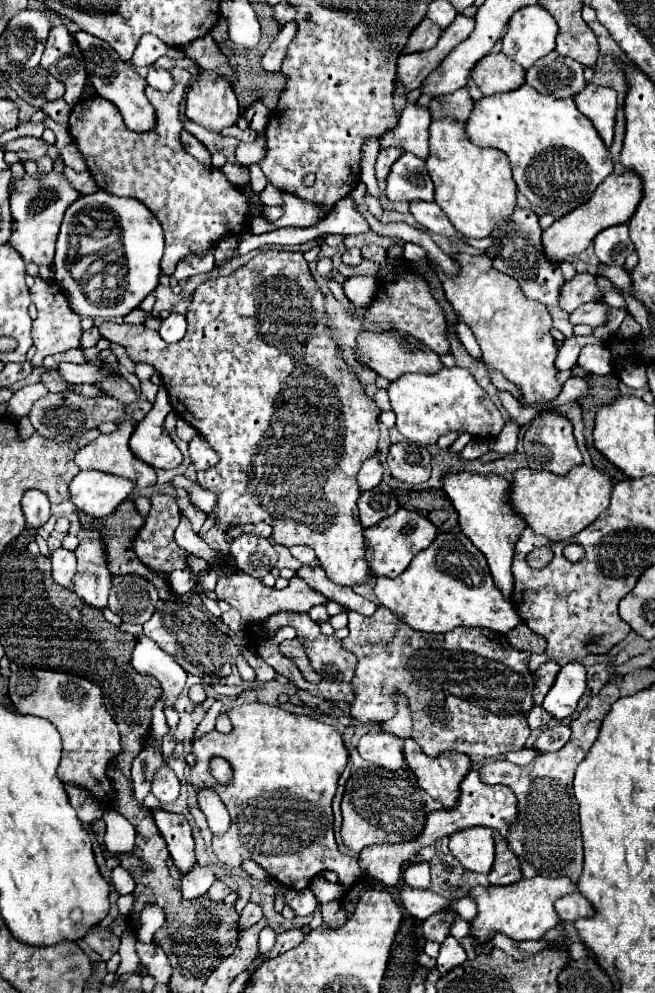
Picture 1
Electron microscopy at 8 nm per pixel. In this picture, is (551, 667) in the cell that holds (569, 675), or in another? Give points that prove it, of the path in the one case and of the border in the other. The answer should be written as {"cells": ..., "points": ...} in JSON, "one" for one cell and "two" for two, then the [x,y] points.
{"cells":"two","points":[[542,705],[543,701],[545,700],[545,697],[547,696],[547,693],[549,693],[551,687],[555,684],[557,675],[559,674],[561,667]]}

